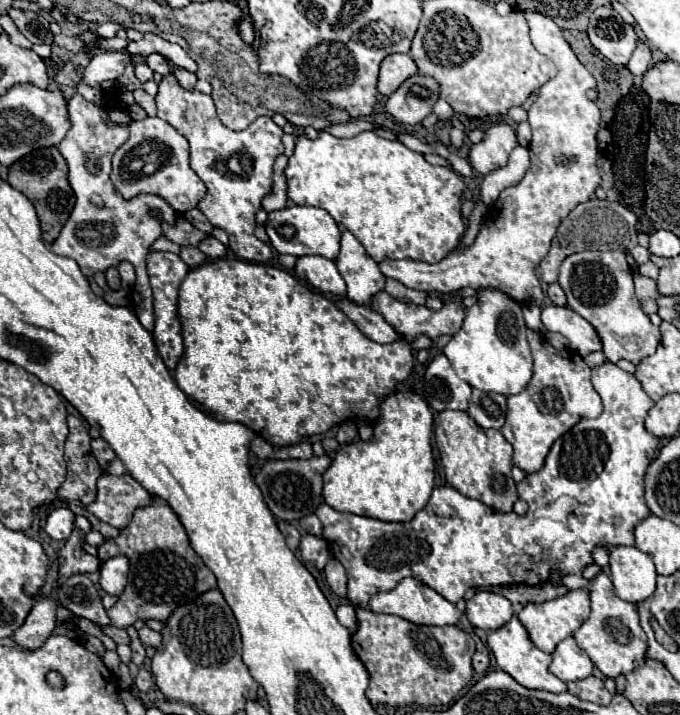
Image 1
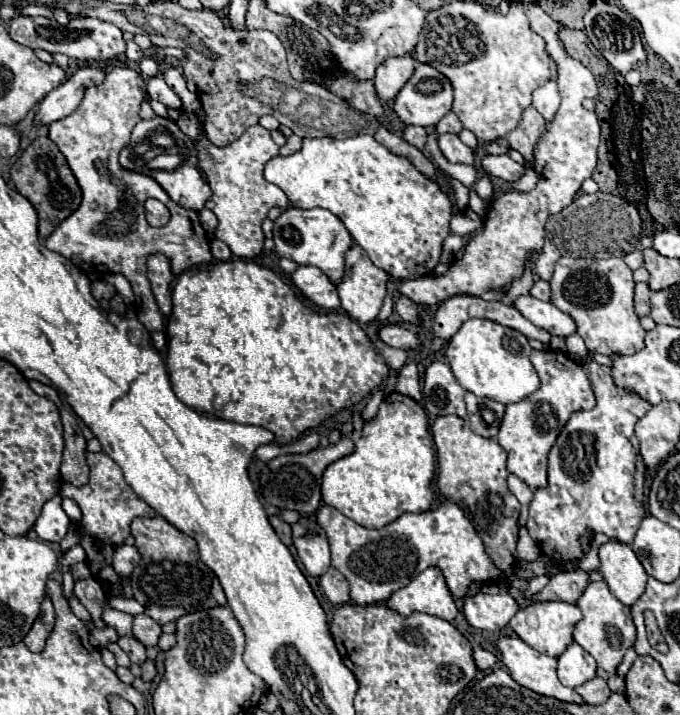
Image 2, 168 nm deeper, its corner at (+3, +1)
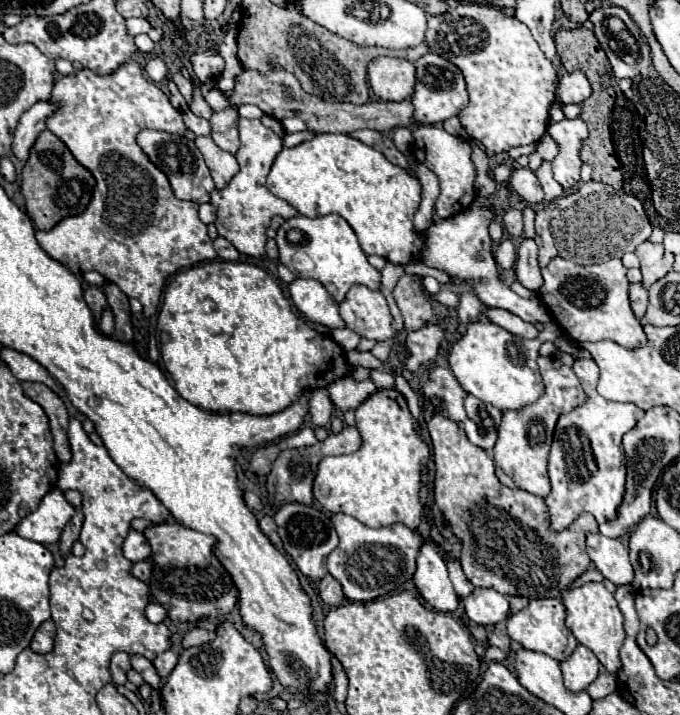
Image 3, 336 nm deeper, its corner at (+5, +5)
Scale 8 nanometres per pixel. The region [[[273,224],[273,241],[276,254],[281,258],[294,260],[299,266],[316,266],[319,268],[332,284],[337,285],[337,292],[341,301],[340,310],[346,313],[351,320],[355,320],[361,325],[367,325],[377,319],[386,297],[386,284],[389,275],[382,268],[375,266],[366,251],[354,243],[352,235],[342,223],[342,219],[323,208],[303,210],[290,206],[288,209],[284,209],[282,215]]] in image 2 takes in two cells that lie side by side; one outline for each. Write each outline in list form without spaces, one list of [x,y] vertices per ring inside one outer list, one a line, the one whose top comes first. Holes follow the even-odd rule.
[[[290,206],[273,224],[276,254],[294,260],[299,266],[316,266],[332,284],[340,284],[346,271],[348,249],[355,244],[342,219],[323,208],[303,210]]]
[[[353,244],[346,255],[346,271],[340,284],[337,284],[337,292],[341,301],[341,312],[346,313],[351,320],[361,325],[374,322],[382,309],[383,300],[386,297],[386,284],[389,275],[373,264],[366,251],[358,244]]]

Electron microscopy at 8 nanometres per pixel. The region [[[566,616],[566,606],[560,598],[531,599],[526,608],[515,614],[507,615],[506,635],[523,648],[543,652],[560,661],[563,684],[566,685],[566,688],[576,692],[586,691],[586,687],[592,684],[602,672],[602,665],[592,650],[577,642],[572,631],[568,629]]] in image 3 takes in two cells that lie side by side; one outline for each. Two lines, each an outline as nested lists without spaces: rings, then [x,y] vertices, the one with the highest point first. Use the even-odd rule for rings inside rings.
[[[560,598],[531,599],[526,608],[515,614],[507,615],[506,635],[518,642],[523,648],[543,652],[557,661],[563,662],[567,656],[570,656],[570,653],[574,652],[579,643],[572,631],[568,629],[566,616],[566,606]]]
[[[578,643],[574,652],[560,662],[560,669],[566,688],[579,692],[586,691],[586,687],[596,680],[602,665],[592,650]]]

